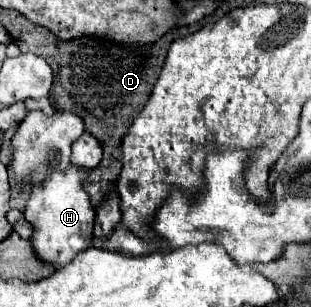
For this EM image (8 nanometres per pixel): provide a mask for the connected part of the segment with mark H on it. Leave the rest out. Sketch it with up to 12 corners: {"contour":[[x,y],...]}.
{"contour":[[53,170],[25,218],[41,260],[65,266],[91,246],[87,170]]}

